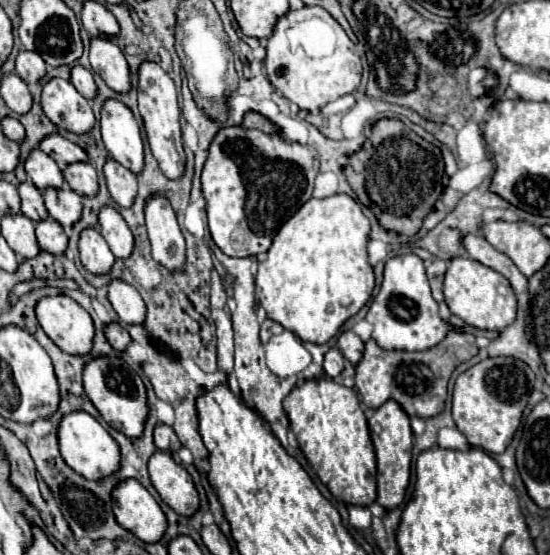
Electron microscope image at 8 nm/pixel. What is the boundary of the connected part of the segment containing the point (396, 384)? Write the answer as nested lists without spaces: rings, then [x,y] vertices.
[[[451,331],[439,345],[425,351],[413,351],[413,353],[385,351],[373,339],[369,339],[365,343],[363,359],[355,367],[355,387],[361,395],[361,401],[371,409],[377,409],[385,401],[393,399],[403,407],[403,411],[409,417],[417,415],[421,419],[429,419],[443,411],[447,399],[447,381],[453,369],[475,355],[477,355],[477,343],[473,333]]]

